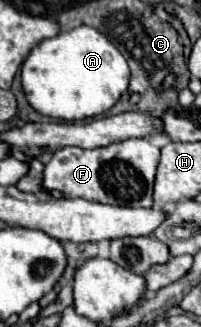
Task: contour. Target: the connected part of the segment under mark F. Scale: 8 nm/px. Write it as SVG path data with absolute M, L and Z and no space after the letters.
M129 138L103 148L61 148L45 166L45 190L61 190L65 198L85 198L101 204L133 208L153 206L153 180L159 164L159 148L145 138Z

